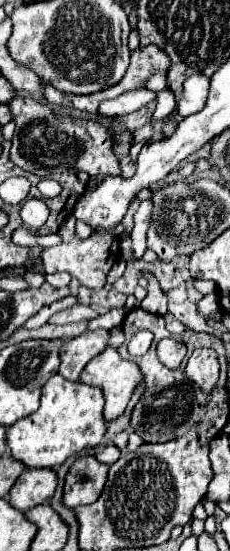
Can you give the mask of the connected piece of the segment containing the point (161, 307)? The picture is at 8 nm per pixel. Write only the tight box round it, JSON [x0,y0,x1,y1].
[141,270,167,316]

